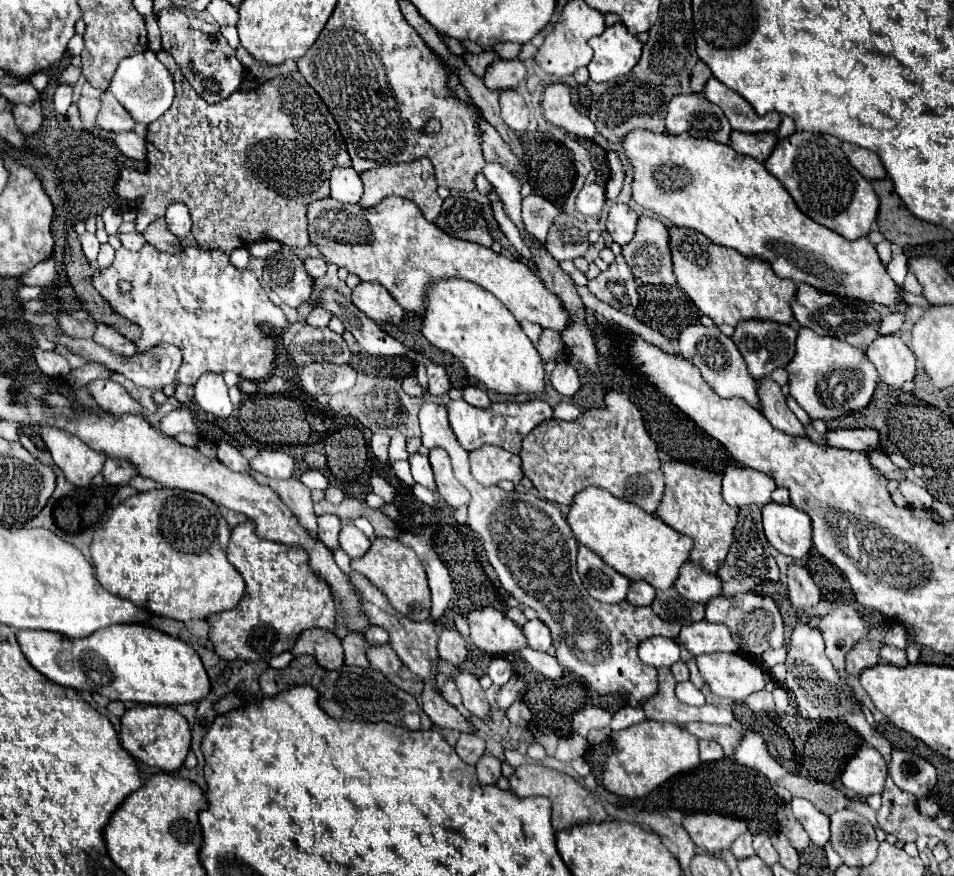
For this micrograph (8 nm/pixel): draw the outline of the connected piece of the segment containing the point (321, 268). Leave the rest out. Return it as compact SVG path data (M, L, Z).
M306 258L304 266L306 266L308 274L312 274L314 278L320 278L326 274L326 260L322 260L322 258Z

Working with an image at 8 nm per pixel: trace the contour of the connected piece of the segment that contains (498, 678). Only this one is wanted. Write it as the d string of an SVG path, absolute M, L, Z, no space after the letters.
M505 657L494 658L487 669L487 674L494 684L504 684L514 674L512 663Z

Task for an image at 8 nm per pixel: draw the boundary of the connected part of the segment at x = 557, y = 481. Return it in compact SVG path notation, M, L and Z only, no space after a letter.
M608 390L604 408L590 408L584 410L580 418L572 422L564 420L546 420L538 424L522 442L522 470L532 480L532 484L538 488L540 496L548 502L556 504L572 504L576 492L598 486L614 494L616 498L622 498L626 502L632 502L646 512L654 512L662 500L664 492L664 474L660 470L660 458L656 454L656 444L648 436L640 410L630 402L630 398L618 390Z

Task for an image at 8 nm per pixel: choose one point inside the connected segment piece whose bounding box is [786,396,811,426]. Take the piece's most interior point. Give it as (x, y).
(792, 404)

